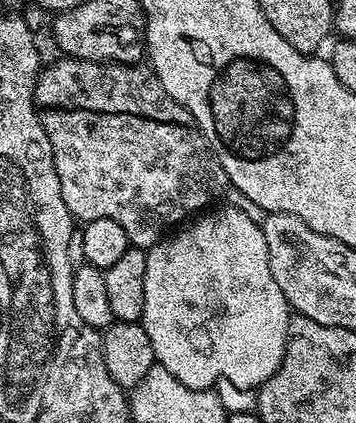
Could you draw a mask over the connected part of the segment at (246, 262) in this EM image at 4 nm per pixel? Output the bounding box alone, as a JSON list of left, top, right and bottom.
[140,208,292,390]

